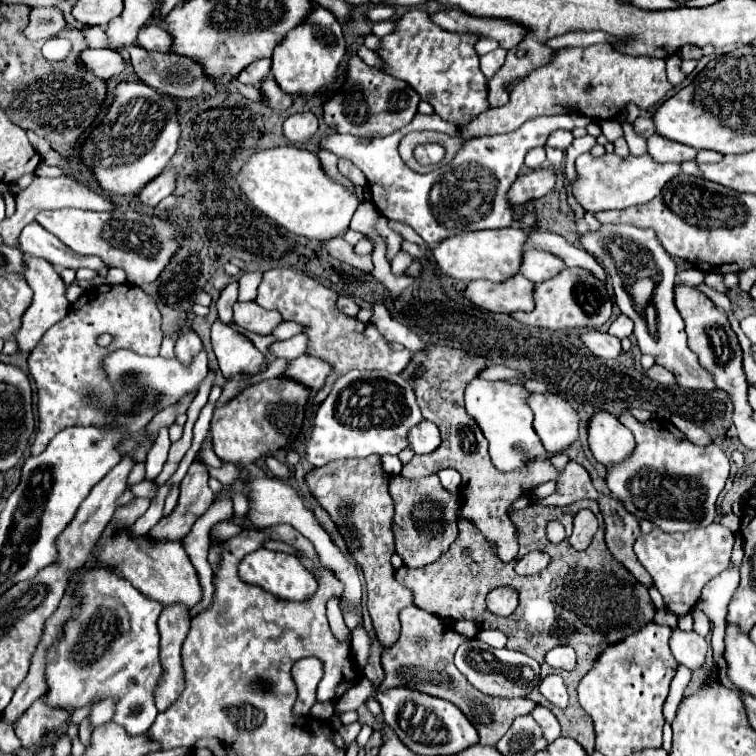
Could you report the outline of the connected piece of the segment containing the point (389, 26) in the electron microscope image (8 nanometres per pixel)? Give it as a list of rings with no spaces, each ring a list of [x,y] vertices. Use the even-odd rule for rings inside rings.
[[[387,20],[375,23],[373,26],[372,32],[376,36],[382,38],[385,35],[388,35],[394,31],[396,27],[396,20]]]

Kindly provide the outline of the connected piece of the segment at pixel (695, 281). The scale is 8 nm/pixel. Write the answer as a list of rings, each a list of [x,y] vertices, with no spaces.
[[[694,268],[689,271],[681,271],[677,272],[677,278],[678,278],[678,283],[684,283],[687,285],[698,285],[704,282],[705,279],[705,273]]]

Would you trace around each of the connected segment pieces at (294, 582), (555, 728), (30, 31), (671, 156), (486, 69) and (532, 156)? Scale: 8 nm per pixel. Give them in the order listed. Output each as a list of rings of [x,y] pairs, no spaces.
[[[258,549],[242,559],[240,579],[270,591],[278,599],[288,599],[288,601],[308,599],[316,591],[316,581],[312,577],[312,573],[304,571],[304,567],[300,565],[300,561],[294,555],[280,553],[280,551],[268,551],[268,549]]]
[[[538,705],[538,707],[532,711],[532,717],[534,717],[536,723],[542,727],[544,737],[546,737],[548,743],[552,743],[552,741],[556,741],[556,739],[560,737],[560,723],[558,723],[558,719],[552,715],[550,709]]]
[[[34,7],[30,13],[30,25],[24,31],[28,39],[38,41],[38,39],[50,39],[54,37],[60,29],[66,29],[64,17],[60,17],[58,9],[44,9],[44,7]]]
[[[652,135],[648,139],[648,153],[654,157],[654,161],[660,163],[684,163],[684,161],[694,161],[698,151],[678,141],[666,139],[662,135]]]
[[[498,47],[496,51],[482,55],[482,57],[480,57],[480,69],[482,69],[482,73],[484,73],[486,77],[492,77],[492,73],[496,73],[496,71],[504,65],[506,53],[508,53],[506,49]]]
[[[536,147],[536,149],[532,149],[532,151],[528,153],[528,157],[526,157],[526,167],[528,167],[528,169],[538,169],[538,167],[544,165],[544,161],[546,161],[544,147]]]

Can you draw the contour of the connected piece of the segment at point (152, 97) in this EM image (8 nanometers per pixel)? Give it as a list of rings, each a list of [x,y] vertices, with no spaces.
[[[142,81],[120,83],[116,99],[108,109],[108,119],[82,145],[82,161],[88,165],[108,193],[138,193],[152,177],[160,175],[178,149],[180,125],[172,97],[148,87]]]

